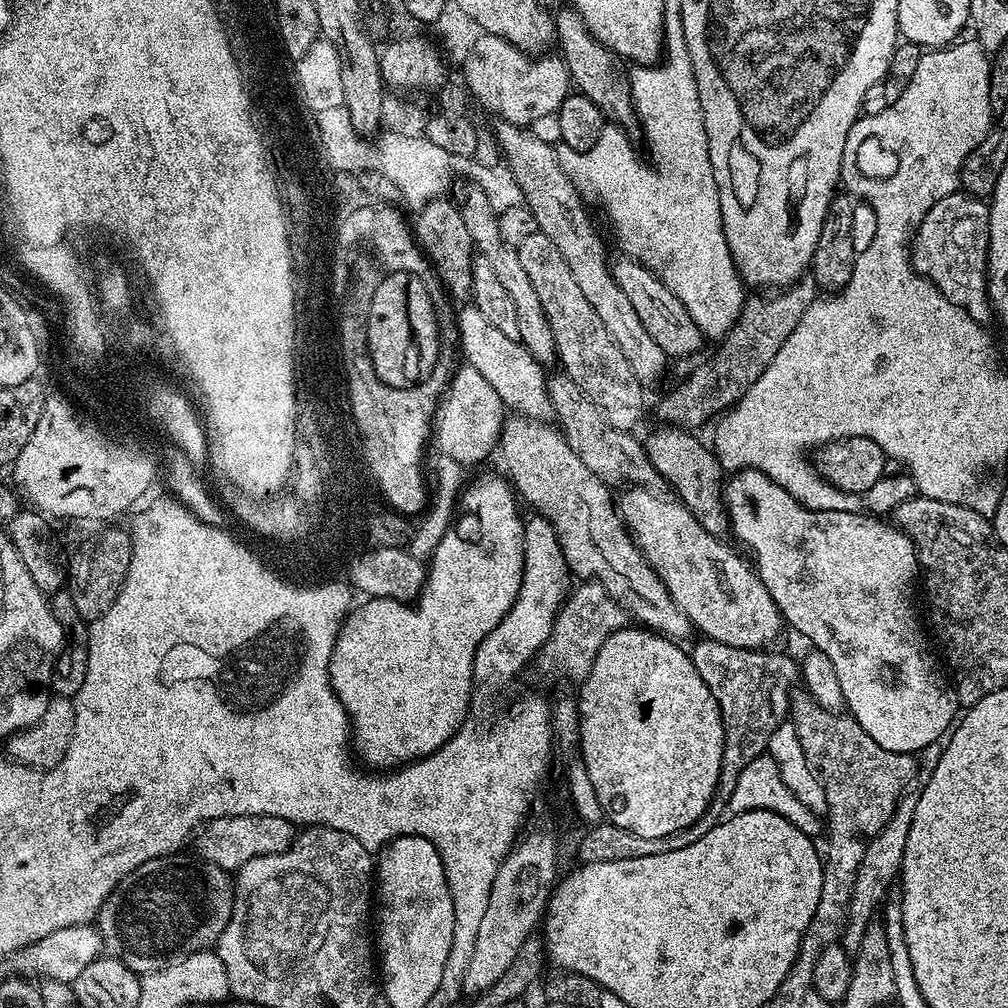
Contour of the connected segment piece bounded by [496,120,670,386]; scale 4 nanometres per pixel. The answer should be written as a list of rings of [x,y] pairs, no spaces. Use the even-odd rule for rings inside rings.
[[[500,120],[497,125],[496,144],[504,155],[503,163],[519,186],[523,203],[528,205],[530,214],[534,214],[538,231],[546,234],[546,238],[550,238],[550,242],[558,246],[558,251],[562,253],[562,258],[566,258],[566,266],[570,266],[570,274],[574,274],[586,302],[594,306],[594,314],[602,318],[606,330],[610,330],[610,338],[618,342],[618,350],[626,354],[626,362],[630,362],[630,370],[634,370],[641,384],[651,386],[658,383],[670,364],[670,358],[662,350],[662,346],[658,346],[658,342],[650,338],[646,326],[642,326],[642,318],[638,318],[634,306],[630,306],[630,298],[626,298],[626,294],[622,294],[622,286],[614,282],[610,255],[604,250],[604,244],[584,209],[585,197],[562,170],[555,147],[551,143],[548,145],[544,141],[547,139],[533,132],[531,127],[511,124],[505,120]]]

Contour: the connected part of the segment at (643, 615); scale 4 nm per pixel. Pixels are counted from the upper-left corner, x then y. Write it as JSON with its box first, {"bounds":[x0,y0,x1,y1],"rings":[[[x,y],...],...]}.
{"bounds":[498,415,690,638],"rings":[[[509,415],[504,421],[504,429],[500,431],[498,452],[499,455],[504,455],[504,464],[508,467],[506,476],[515,495],[523,503],[525,500],[526,503],[533,504],[540,511],[539,515],[552,524],[569,573],[573,577],[580,576],[576,578],[601,584],[610,594],[610,598],[614,598],[614,602],[618,602],[633,621],[653,632],[659,632],[660,635],[669,638],[681,638],[680,636],[690,632],[686,614],[682,614],[680,607],[670,598],[666,586],[658,578],[655,570],[648,565],[648,559],[641,554],[640,547],[636,545],[636,541],[625,528],[624,521],[620,519],[614,496],[608,493],[609,485],[595,476],[590,466],[586,466],[586,462],[582,462],[582,458],[574,454],[574,450],[570,450],[559,427],[542,420],[534,420],[531,416]]]}

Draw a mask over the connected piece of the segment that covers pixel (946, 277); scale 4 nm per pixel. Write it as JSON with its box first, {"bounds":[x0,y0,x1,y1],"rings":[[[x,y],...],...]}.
{"bounds":[910,190,994,325],"rings":[[[963,190],[951,192],[946,198],[942,198],[938,202],[934,202],[934,206],[930,206],[930,210],[920,219],[920,223],[915,225],[914,235],[910,241],[910,255],[912,265],[916,268],[919,276],[925,276],[931,284],[939,290],[950,302],[954,302],[954,306],[958,306],[962,310],[966,310],[966,314],[970,314],[970,318],[974,318],[981,325],[987,325],[988,319],[993,319],[994,313],[992,303],[988,297],[988,247],[990,246],[990,214],[988,213],[989,205],[985,203],[979,196],[970,196]]]}

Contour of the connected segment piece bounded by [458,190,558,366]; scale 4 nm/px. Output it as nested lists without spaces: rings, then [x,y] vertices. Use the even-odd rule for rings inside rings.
[[[479,190],[466,193],[461,200],[458,200],[458,207],[463,221],[466,222],[466,230],[470,230],[470,238],[475,251],[484,256],[486,262],[490,262],[490,267],[494,270],[495,276],[501,280],[502,287],[510,293],[510,298],[514,301],[514,310],[518,313],[520,343],[526,346],[528,353],[541,366],[557,363],[556,339],[552,333],[550,322],[542,310],[542,301],[538,299],[538,293],[534,291],[530,277],[528,277],[526,269],[522,266],[522,258],[518,258],[515,247],[508,244],[506,238],[502,238],[502,230],[498,230],[497,209]]]

